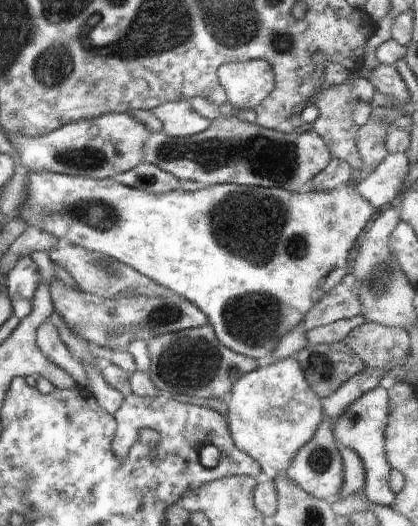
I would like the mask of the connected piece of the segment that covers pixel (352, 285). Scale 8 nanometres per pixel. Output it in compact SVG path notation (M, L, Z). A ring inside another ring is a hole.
M347 274L305 314L302 327L310 330L325 324L346 320L362 313L357 278Z

